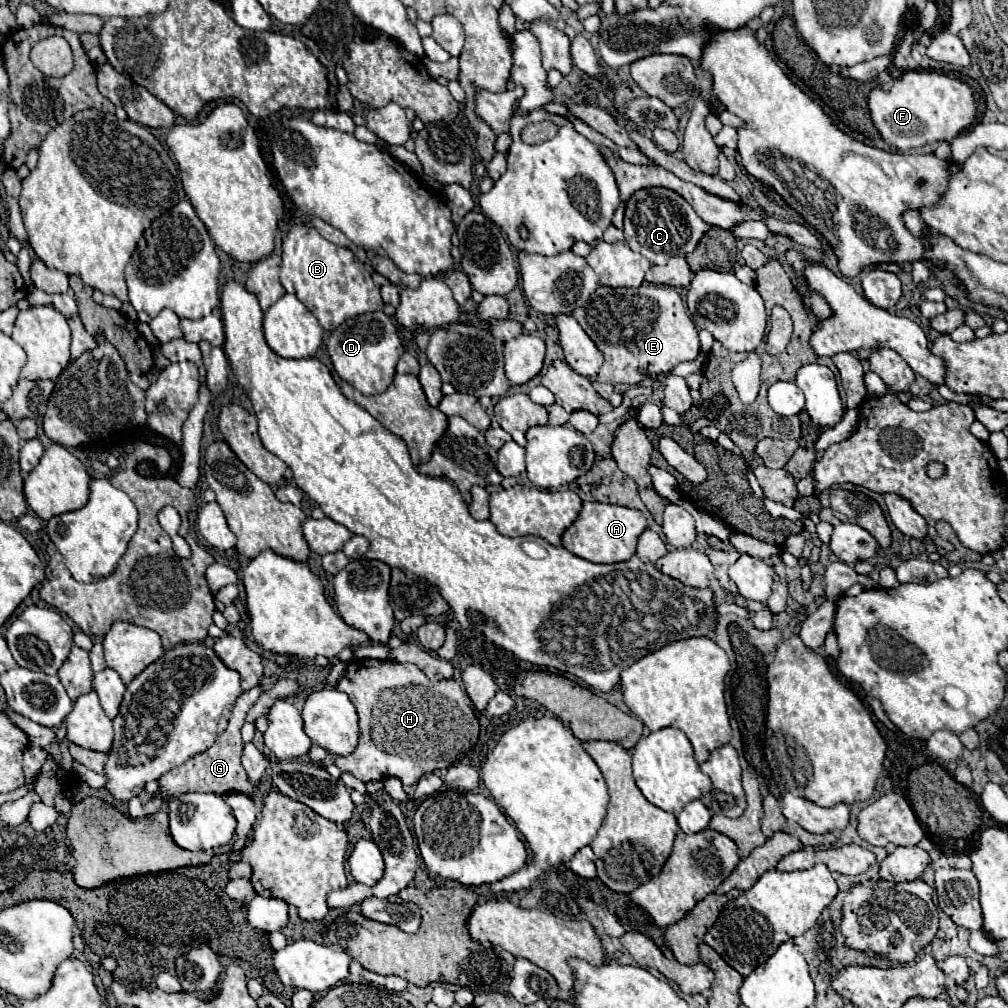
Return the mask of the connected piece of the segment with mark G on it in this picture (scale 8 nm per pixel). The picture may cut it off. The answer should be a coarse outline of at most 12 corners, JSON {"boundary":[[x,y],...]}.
{"boundary":[[260,686],[236,700],[208,750],[160,778],[164,806],[186,792],[256,794],[240,764],[244,714]]}

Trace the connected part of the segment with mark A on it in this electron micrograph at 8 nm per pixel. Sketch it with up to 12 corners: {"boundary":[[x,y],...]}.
{"boundary":[[584,502],[562,534],[574,556],[626,562],[646,530],[640,510]]}

